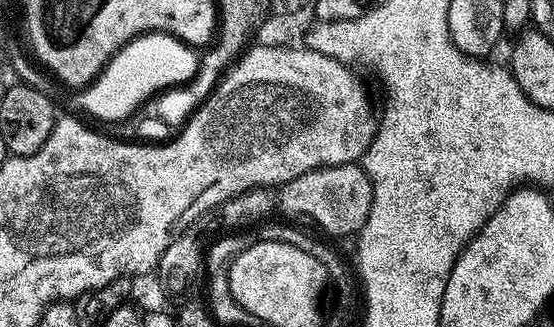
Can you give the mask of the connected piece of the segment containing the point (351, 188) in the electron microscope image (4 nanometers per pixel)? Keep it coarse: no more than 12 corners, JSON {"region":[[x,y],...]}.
{"region":[[355,162],[281,185],[276,208],[327,237],[361,232],[374,181]]}

